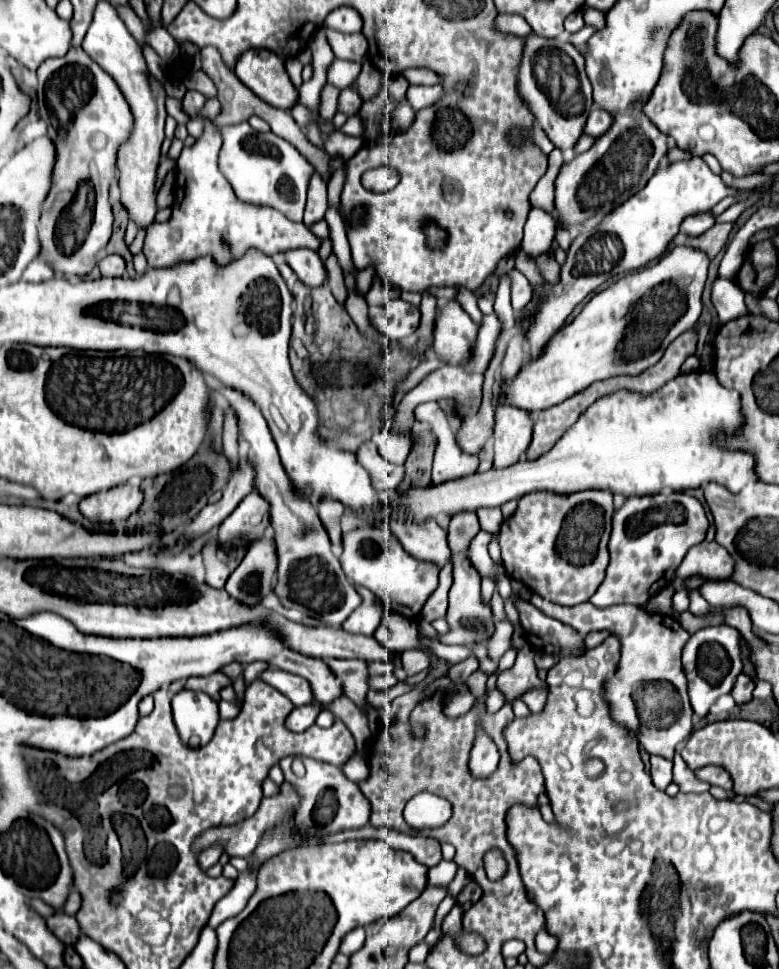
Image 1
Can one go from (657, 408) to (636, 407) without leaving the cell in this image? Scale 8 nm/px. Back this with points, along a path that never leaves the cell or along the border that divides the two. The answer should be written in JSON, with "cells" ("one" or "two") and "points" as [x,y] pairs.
{"cells":"one","points":[[647,408]]}

